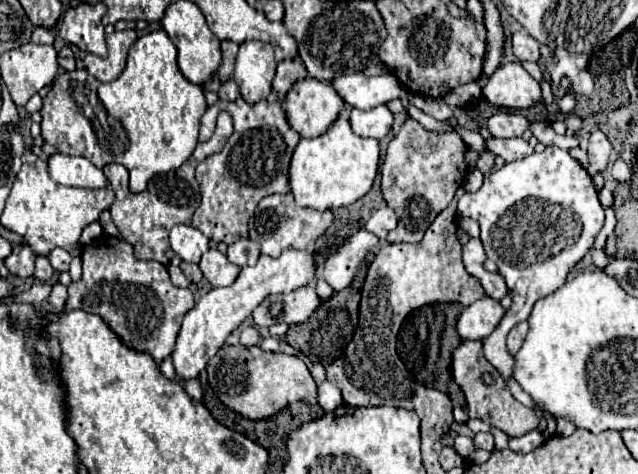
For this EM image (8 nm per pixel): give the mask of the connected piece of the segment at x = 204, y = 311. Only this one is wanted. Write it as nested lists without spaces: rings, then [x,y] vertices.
[[[284,250],[278,258],[270,258],[262,254],[256,266],[246,266],[240,270],[232,286],[212,288],[210,292],[200,296],[196,306],[184,316],[176,340],[176,348],[172,352],[172,360],[178,376],[184,380],[196,378],[200,370],[204,370],[206,362],[220,350],[228,334],[236,330],[266,296],[286,294],[290,290],[296,290],[298,286],[304,286],[306,282],[312,282],[320,264],[322,262],[314,256],[312,250]]]

